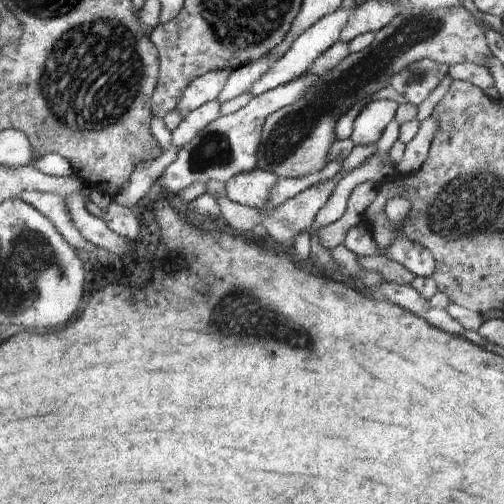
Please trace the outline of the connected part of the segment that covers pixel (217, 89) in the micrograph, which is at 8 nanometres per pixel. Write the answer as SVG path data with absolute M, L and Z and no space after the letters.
M221 69L196 78L183 93L176 111L186 117L191 111L214 101L224 89L231 70Z

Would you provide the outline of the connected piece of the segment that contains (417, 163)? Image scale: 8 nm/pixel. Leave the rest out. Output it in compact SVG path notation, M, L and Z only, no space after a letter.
M432 116L419 124L416 136L406 144L404 157L399 164L394 164L396 173L400 175L412 174L424 165L428 159L429 149L436 130L437 125Z

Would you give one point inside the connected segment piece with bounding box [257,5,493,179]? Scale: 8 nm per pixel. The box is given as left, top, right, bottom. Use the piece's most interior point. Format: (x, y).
(295, 141)

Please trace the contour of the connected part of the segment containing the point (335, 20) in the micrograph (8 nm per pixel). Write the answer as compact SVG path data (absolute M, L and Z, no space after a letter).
M341 6L333 14L328 14L325 18L318 20L309 30L306 30L306 32L294 40L294 43L290 46L290 50L282 58L276 59L270 68L266 70L266 73L259 80L256 80L247 92L252 97L256 97L278 86L286 85L288 82L294 81L304 75L311 68L311 65L338 41L355 8L356 6L352 9L344 9Z

